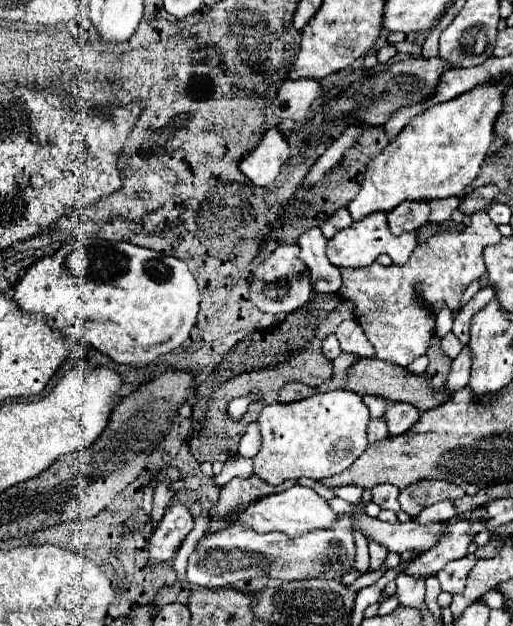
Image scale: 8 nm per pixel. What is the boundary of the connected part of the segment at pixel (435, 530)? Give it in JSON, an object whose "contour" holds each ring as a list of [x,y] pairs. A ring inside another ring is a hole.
{"contour":[[[365,512],[355,514],[351,520],[351,532],[361,532],[367,540],[373,540],[387,548],[387,552],[427,552],[447,532],[447,522],[419,524],[417,520],[387,524],[379,518],[371,518]]]}

